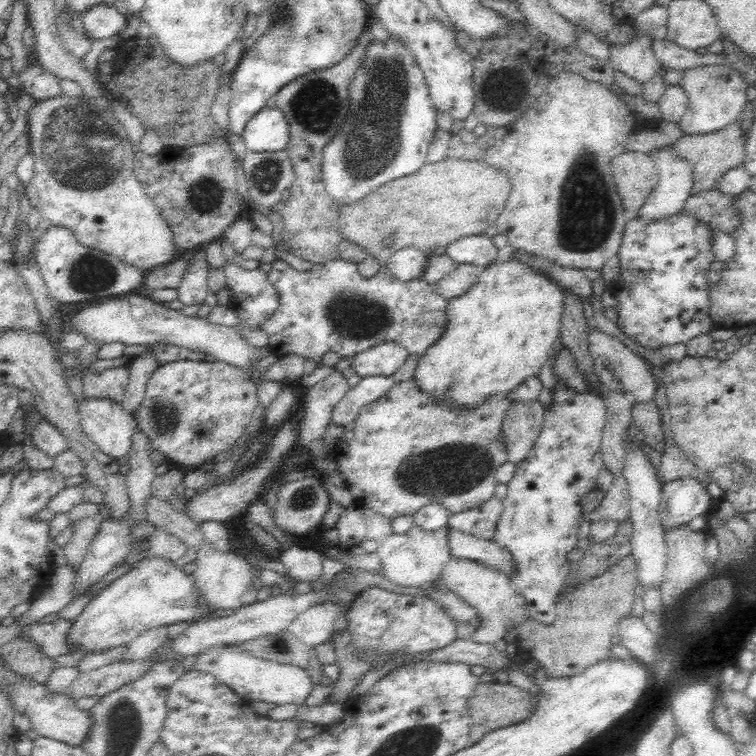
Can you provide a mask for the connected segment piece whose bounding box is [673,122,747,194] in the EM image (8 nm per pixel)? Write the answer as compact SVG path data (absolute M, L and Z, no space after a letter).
M738 122L728 124L727 127L719 131L704 135L684 135L677 140L674 145L674 151L678 156L685 159L694 172L693 194L713 189L716 183L728 170L737 168L745 160L745 146L747 138L742 125Z

